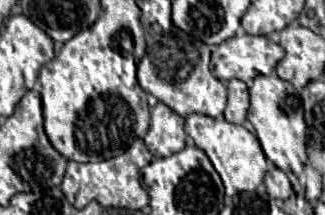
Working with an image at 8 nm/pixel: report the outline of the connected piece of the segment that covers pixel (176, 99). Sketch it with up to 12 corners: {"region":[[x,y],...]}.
{"region":[[173,27],[137,65],[145,93],[183,117],[221,117],[227,87],[205,43]]}

